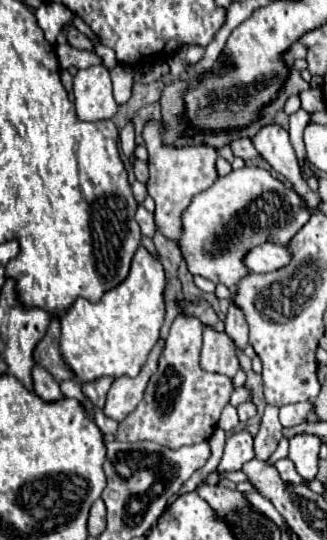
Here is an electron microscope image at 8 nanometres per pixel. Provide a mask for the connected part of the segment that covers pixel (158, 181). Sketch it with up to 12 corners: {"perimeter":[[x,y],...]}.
{"perimeter":[[165,123],[141,133],[159,231],[179,245],[179,213],[219,177],[205,143],[165,145]]}

